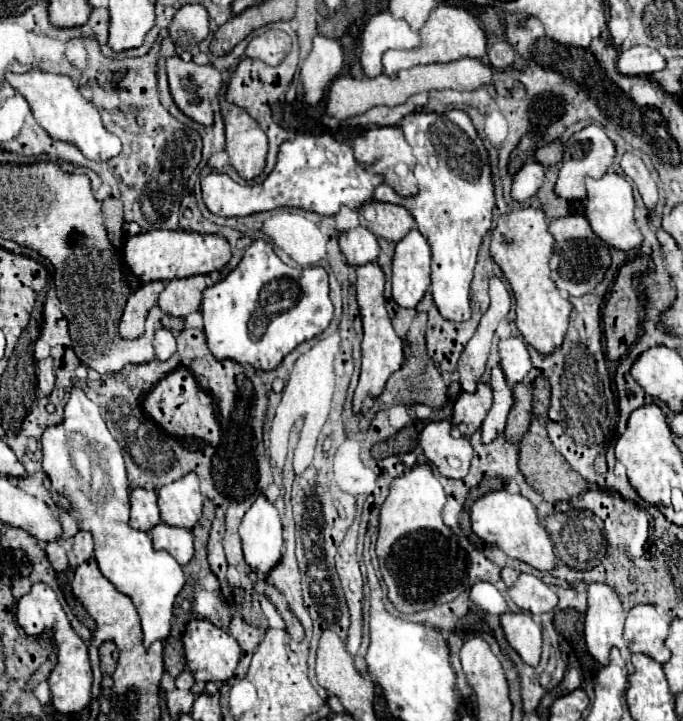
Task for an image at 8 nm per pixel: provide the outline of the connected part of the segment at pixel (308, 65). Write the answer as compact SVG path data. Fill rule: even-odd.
M322 35L314 37L314 47L300 69L304 101L308 105L316 105L324 97L326 87L340 73L342 61L344 57L338 41Z

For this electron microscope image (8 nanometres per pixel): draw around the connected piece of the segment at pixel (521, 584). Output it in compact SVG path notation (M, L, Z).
M520 573L516 583L508 589L508 595L526 613L546 613L558 603L554 591L542 579L530 573Z

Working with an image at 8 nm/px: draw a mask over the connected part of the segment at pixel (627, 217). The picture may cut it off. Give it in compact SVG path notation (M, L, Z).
M610 169L600 179L586 179L586 189L588 189L588 197L586 197L584 213L592 231L610 247L616 247L622 251L640 247L642 235L634 223L634 195L632 195L632 185L626 181L626 177Z

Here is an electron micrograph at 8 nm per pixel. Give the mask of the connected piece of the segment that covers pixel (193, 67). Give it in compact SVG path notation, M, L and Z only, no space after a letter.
M178 55L166 61L166 71L170 93L180 111L202 125L212 125L212 101L222 87L220 71L214 65L196 65L194 61L184 63Z

